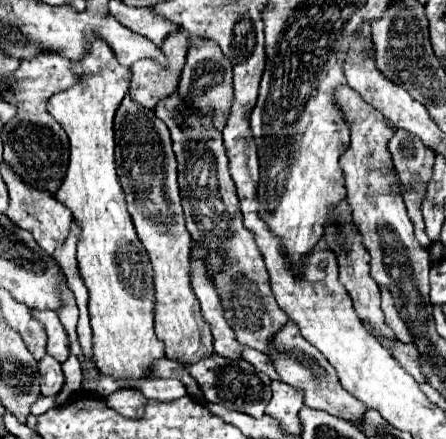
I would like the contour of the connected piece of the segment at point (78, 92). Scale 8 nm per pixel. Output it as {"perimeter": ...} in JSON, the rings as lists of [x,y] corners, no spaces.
{"perimeter":[[[95,34],[87,36],[89,48],[85,58],[79,62],[71,62],[71,72],[79,78],[79,84],[67,88],[65,92],[57,92],[47,102],[49,114],[65,128],[71,142],[71,158],[69,168],[59,186],[57,198],[63,202],[73,216],[81,224],[81,238],[77,244],[77,264],[81,270],[81,278],[89,290],[89,316],[93,330],[93,352],[95,364],[103,376],[111,376],[113,380],[145,380],[151,376],[151,366],[155,360],[165,358],[163,342],[155,336],[153,330],[153,310],[155,310],[155,286],[153,286],[153,266],[139,242],[131,216],[127,214],[127,202],[123,190],[119,186],[117,170],[115,170],[115,138],[113,138],[113,116],[127,94],[129,86],[129,68],[121,66],[111,52],[109,44]]]}

